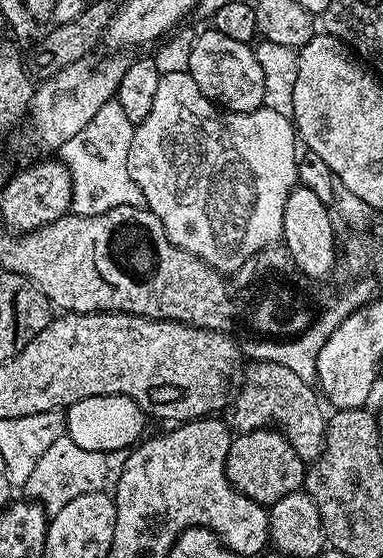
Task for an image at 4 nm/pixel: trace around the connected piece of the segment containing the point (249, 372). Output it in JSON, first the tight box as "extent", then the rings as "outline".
{"extent":[230,360,328,464],"outline":[[[266,360],[255,361],[259,362],[253,363],[252,366],[250,363],[242,375],[241,385],[230,411],[230,425],[241,434],[274,427],[289,440],[289,444],[293,444],[293,452],[301,456],[304,464],[317,461],[323,454],[323,445],[327,439],[328,415],[323,414],[324,403],[316,387],[306,382],[297,372],[293,372],[291,366]]]}

